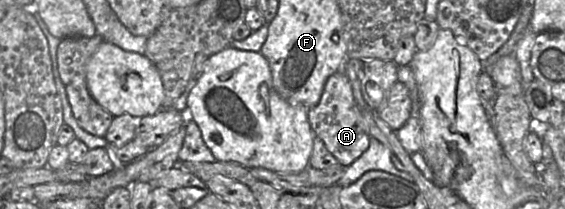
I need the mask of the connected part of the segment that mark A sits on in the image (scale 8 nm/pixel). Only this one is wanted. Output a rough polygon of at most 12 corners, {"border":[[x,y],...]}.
{"border":[[343,70],[308,108],[314,137],[343,167],[371,136]]}

